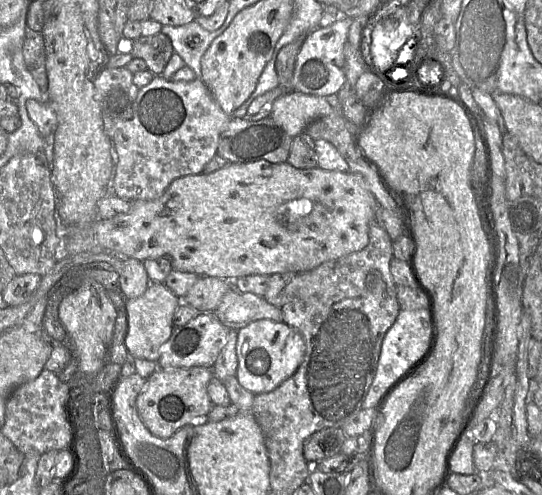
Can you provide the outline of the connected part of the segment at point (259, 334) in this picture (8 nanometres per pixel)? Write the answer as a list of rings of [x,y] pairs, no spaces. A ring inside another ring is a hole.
[[[254,321],[238,330],[238,381],[254,394],[271,392],[296,372],[304,359],[305,351],[306,345],[301,333],[284,321]]]

